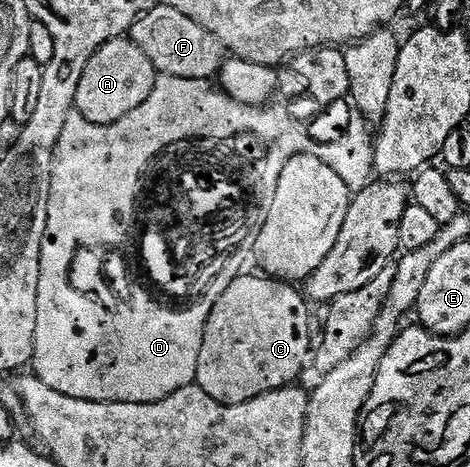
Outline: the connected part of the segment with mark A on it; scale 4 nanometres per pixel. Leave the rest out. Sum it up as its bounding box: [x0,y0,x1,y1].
[74,39,159,125]

